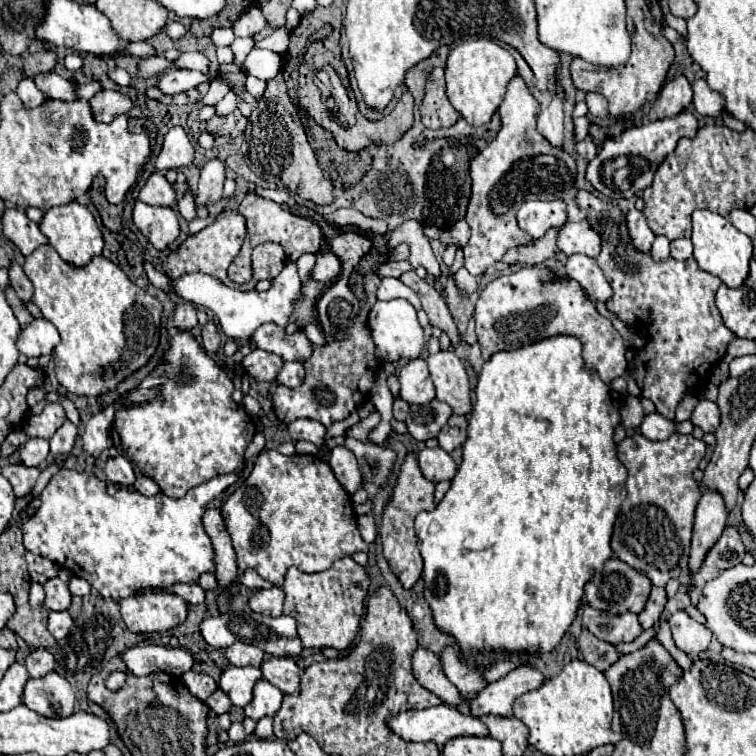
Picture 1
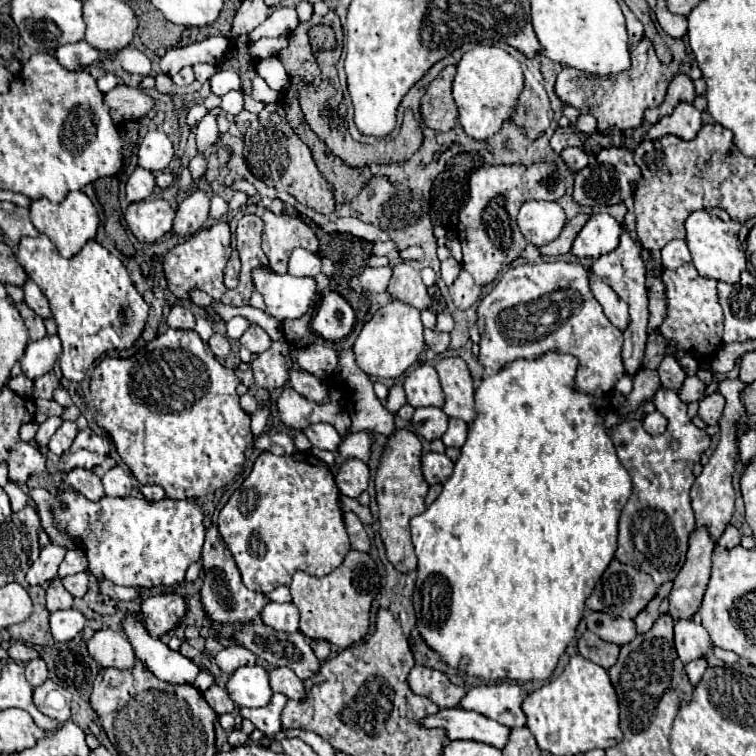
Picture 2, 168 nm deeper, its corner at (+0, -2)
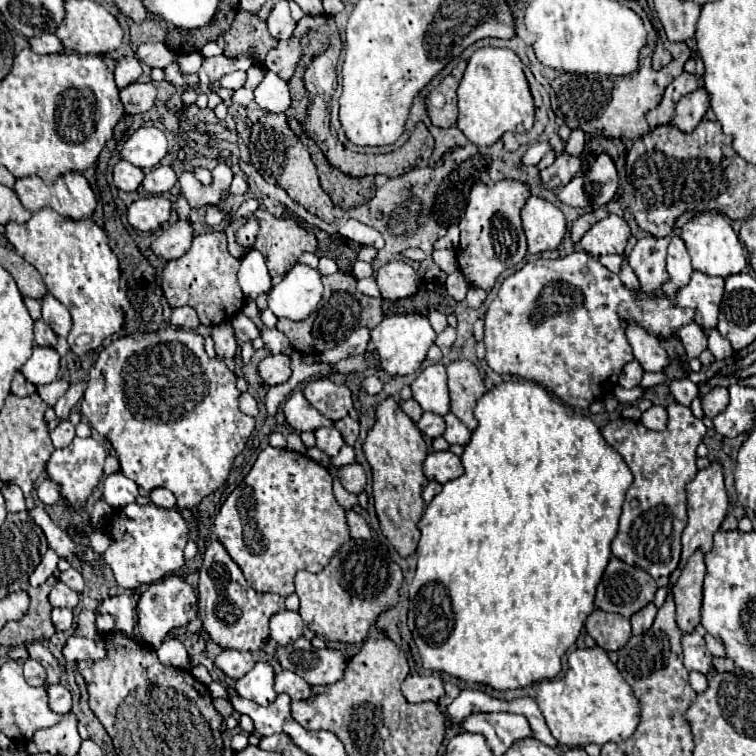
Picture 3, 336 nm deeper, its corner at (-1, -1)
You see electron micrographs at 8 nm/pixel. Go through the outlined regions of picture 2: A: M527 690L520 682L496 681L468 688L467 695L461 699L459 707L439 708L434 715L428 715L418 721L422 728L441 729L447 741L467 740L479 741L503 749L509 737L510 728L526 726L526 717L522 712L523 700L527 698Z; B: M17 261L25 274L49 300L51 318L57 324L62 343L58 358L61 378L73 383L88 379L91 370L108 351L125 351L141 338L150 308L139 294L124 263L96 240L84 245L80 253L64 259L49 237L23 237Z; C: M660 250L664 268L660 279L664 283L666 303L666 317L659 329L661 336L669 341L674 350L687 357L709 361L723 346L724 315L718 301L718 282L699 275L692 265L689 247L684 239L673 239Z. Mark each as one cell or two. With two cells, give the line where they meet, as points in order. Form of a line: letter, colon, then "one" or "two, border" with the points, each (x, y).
A: two, border (459, 707), (484, 714), (488, 718), (492, 718), (509, 728)
B: one
C: two, border (691, 263), (680, 264), (676, 268), (666, 268), (664, 270)

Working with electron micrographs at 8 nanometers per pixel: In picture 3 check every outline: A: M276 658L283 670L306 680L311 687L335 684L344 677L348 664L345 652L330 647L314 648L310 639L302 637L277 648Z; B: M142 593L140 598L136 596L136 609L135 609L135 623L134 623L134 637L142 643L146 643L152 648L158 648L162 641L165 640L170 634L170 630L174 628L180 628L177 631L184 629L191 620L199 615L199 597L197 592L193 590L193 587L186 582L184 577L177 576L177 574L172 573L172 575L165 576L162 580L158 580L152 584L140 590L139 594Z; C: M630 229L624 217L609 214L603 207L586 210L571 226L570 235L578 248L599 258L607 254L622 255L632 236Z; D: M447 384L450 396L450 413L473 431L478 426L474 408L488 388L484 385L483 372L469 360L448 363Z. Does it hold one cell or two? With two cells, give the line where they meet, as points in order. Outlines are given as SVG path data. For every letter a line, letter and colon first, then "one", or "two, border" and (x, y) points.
A: one
B: one
C: two, border (609, 214), (600, 219), (578, 243)
D: one

